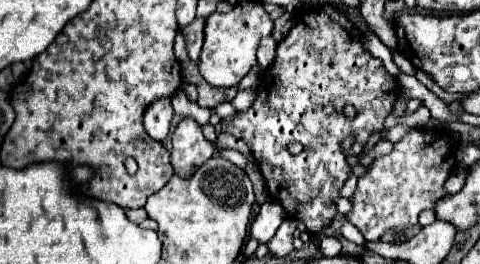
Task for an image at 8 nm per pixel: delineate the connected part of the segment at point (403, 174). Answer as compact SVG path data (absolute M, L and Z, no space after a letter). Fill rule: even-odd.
M411 128L393 150L375 158L363 176L357 190L349 198L353 204L347 220L365 236L367 242L379 242L387 232L401 232L417 226L417 216L425 208L435 208L435 202L445 196L443 184L455 166L455 140L447 128Z

